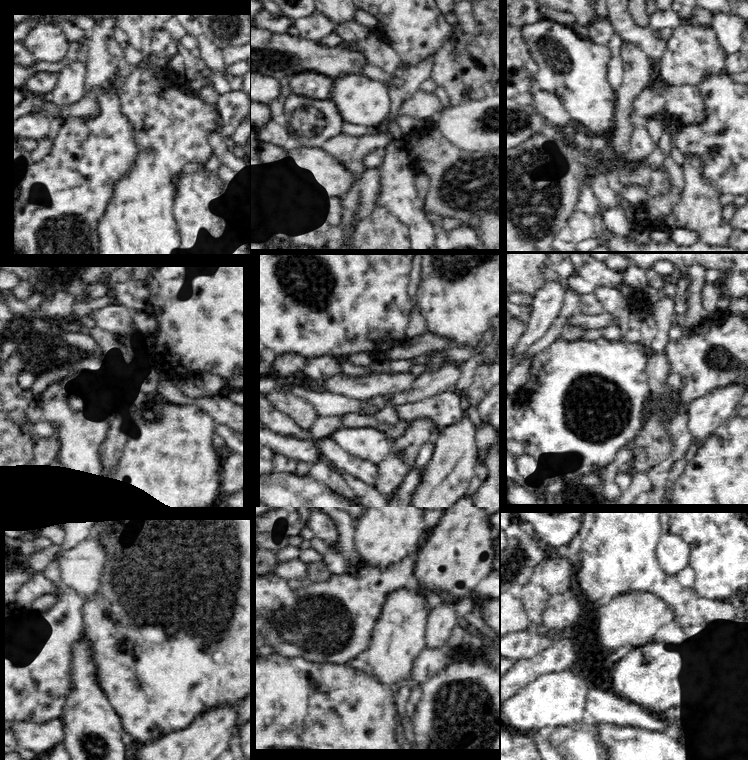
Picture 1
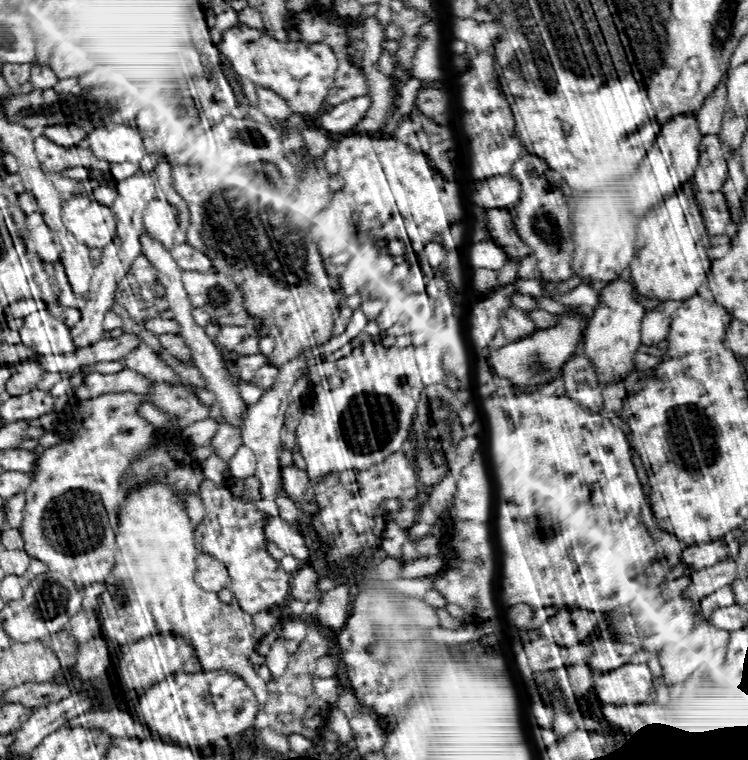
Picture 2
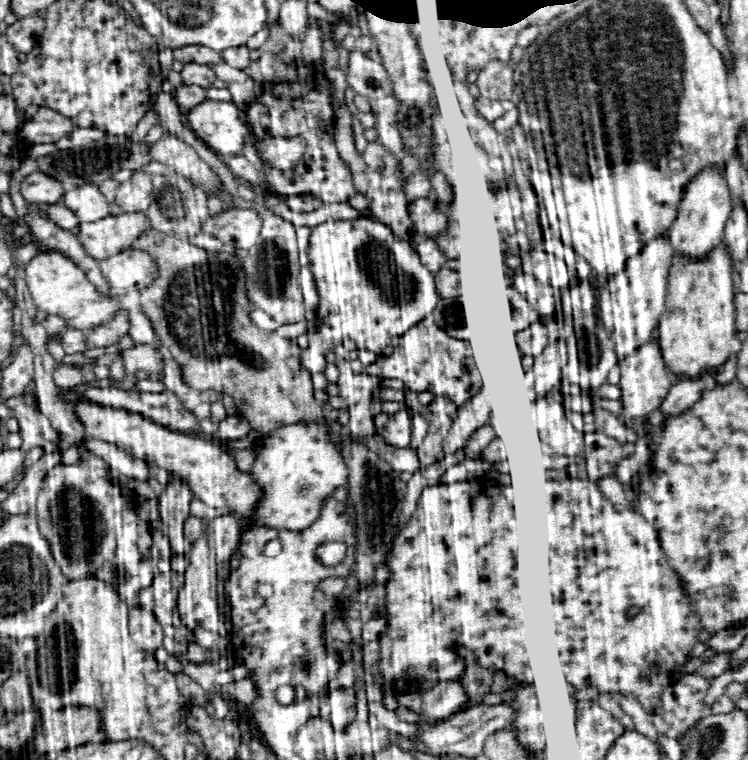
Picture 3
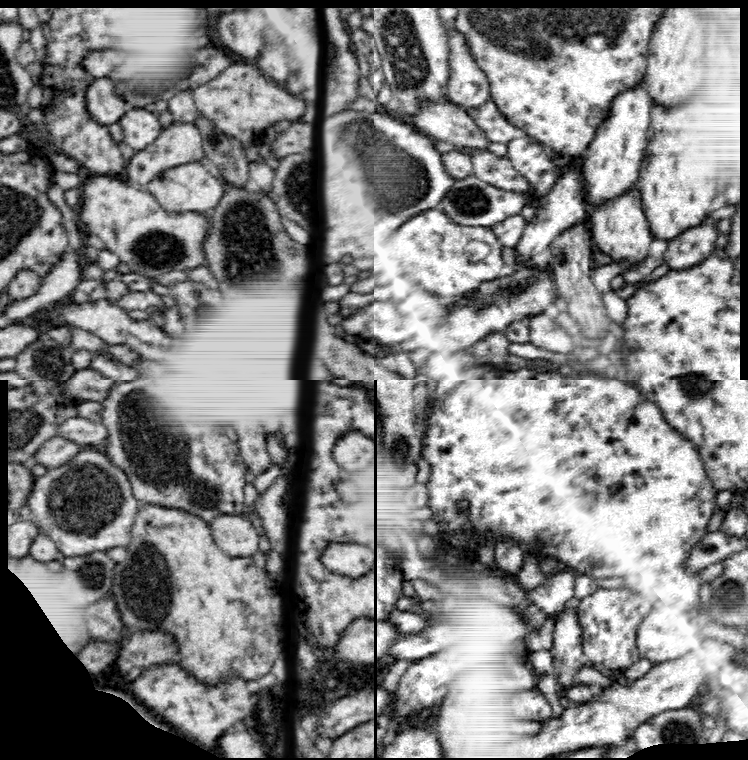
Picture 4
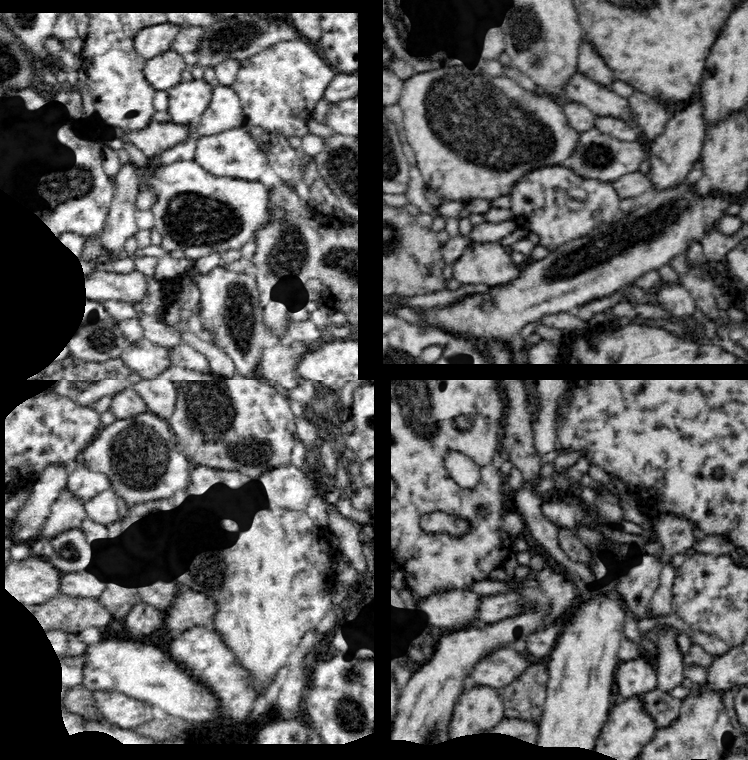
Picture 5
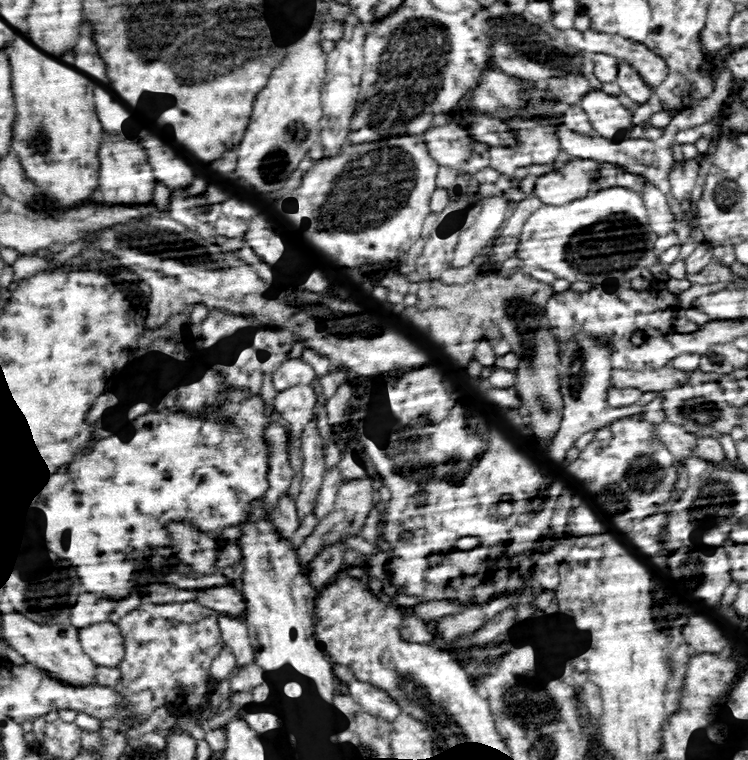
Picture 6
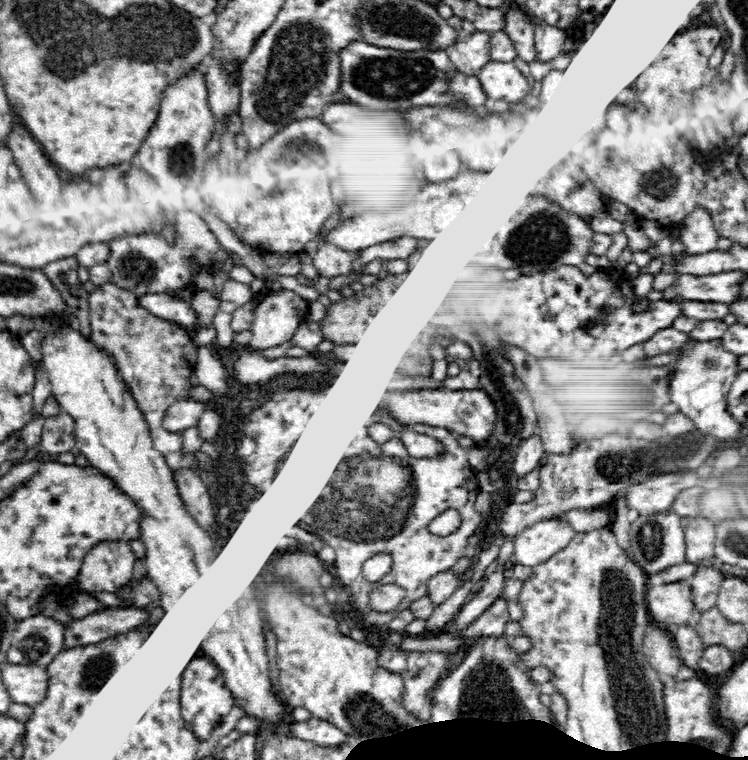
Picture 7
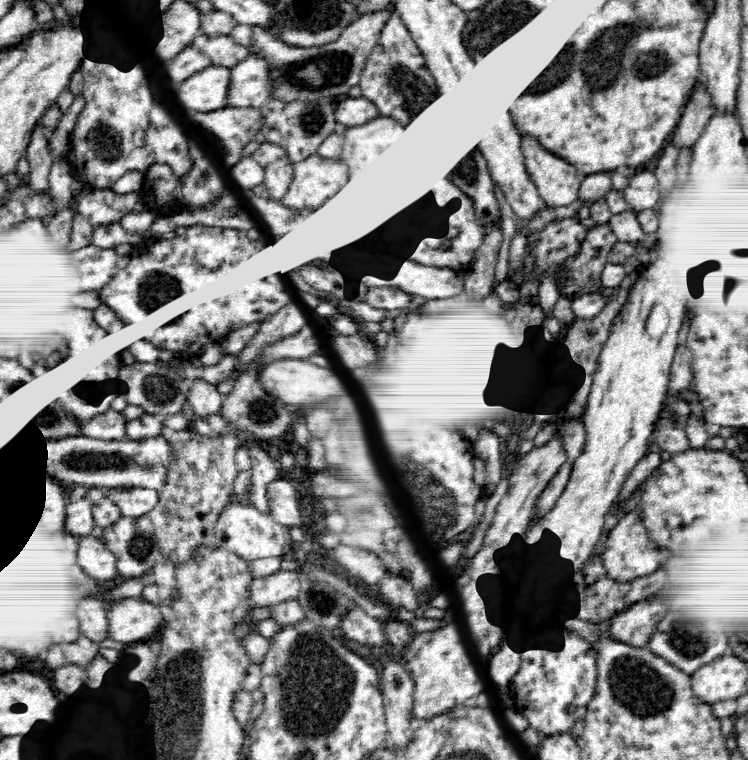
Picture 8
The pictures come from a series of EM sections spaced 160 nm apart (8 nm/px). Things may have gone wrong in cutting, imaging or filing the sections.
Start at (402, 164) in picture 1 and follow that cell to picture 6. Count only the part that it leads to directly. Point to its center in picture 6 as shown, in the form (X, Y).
(578, 178)

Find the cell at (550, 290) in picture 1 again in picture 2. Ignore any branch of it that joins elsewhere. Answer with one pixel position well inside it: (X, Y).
(263, 426)

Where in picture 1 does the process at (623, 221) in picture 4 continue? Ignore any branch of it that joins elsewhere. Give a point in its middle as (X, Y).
(399, 638)

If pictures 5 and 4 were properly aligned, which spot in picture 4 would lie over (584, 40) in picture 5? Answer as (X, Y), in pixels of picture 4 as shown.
(469, 84)

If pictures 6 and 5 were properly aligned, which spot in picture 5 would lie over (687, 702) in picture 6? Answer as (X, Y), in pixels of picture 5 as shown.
(204, 682)

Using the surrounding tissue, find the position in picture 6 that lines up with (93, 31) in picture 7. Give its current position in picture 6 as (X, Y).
(210, 32)

